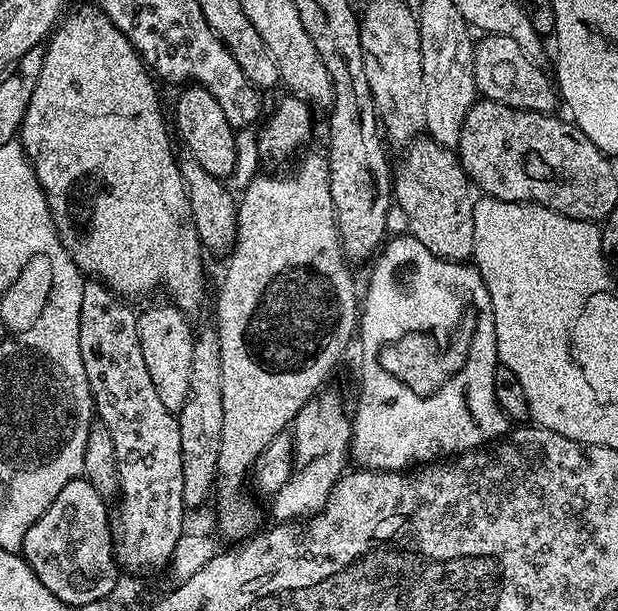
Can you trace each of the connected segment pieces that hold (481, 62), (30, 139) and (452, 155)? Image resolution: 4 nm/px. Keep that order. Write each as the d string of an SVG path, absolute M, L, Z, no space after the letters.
M485 35L482 40L484 41L481 44L479 41L474 48L474 78L476 91L483 99L531 112L552 114L557 111L558 89L553 77L549 73L547 76L536 65L539 63L533 57L527 56L514 38Z
M95 3L84 4L77 12L70 13L68 17L65 15L46 41L42 70L36 79L34 94L30 94L30 106L26 106L26 118L20 124L18 139L42 186L60 244L78 266L80 273L104 284L121 298L144 296L155 288L165 288L172 295L169 296L171 303L181 312L192 314L204 300L204 260L200 257L202 245L190 210L188 191L180 173L180 160L172 153L174 136L170 131L169 121L168 124L164 121L164 112L160 109L160 96L156 93L155 83L157 84L157 81L150 75L149 69L134 50L132 43L122 34L122 30L118 30L118 26L114 26L114 22L110 22L110 18L106 18L106 14L100 11Z
M417 138L403 152L404 161L400 168L398 164L394 172L394 200L402 214L406 214L408 232L438 258L467 261L474 250L474 195L472 196L473 189L457 153L451 148L443 148L437 140L431 138Z

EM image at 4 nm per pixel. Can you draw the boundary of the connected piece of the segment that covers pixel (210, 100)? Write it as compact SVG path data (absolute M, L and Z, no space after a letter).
M188 84L179 89L180 97L176 100L176 124L174 120L174 132L182 143L188 147L187 155L206 174L214 174L221 178L228 175L236 168L236 136L237 129L226 122L226 114L222 114L222 106L210 94L210 90L200 87L198 84Z

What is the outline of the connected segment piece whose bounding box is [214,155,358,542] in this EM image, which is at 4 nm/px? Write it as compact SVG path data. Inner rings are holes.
M301 155L295 161L296 169L293 172L288 172L285 176L256 176L248 184L248 189L244 192L244 197L241 195L238 200L238 207L236 209L236 243L232 246L232 251L227 257L228 269L224 272L224 281L220 284L220 294L216 298L216 321L214 327L218 334L218 346L220 347L220 361L222 362L222 450L218 450L218 470L216 471L216 483L214 485L214 496L220 499L220 513L216 516L216 524L220 527L219 535L221 537L229 536L232 542L243 542L259 533L261 531L264 516L260 513L260 508L251 500L250 497L244 493L244 479L249 479L252 471L252 465L255 464L256 459L262 454L262 450L266 450L266 446L270 446L270 442L274 442L274 438L280 432L285 431L295 421L298 410L302 410L302 406L306 406L306 402L310 402L310 398L315 396L317 392L321 391L329 383L328 375L336 368L336 363L344 356L344 351L348 348L348 343L353 343L354 337L358 332L358 288L356 292L356 284L352 281L352 272L350 261L345 256L342 246L340 245L340 235L338 234L338 226L336 225L336 211L334 210L334 198L330 198L330 174L328 173L328 162L323 155L320 156L304 156Z

